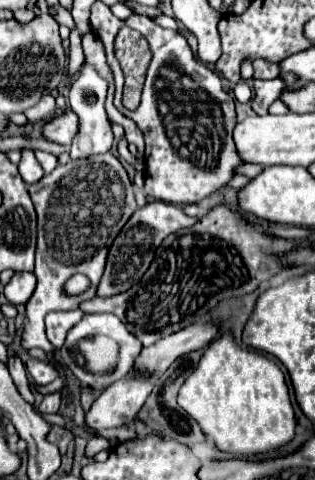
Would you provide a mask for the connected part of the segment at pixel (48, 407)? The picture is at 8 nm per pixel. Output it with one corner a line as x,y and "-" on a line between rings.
55,392
55,394
49,394
43,398
43,402
39,404
39,412
41,414
55,414
61,406
61,394

